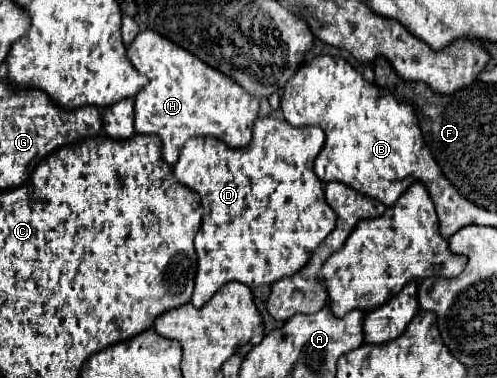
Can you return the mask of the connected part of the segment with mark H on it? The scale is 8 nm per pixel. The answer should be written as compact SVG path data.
M149 29L141 31L135 39L135 43L131 43L127 47L127 57L139 73L149 77L149 83L135 97L135 131L147 133L147 135L157 135L161 139L163 159L169 165L177 163L181 147L191 137L211 135L211 137L223 139L229 147L235 147L235 149L245 147L251 141L253 123L259 113L259 99L249 95L237 81L233 81L231 77L223 75L221 71L209 67L207 63L197 59L193 53L185 51L183 47L177 47L173 41L157 35L155 31L149 31Z

